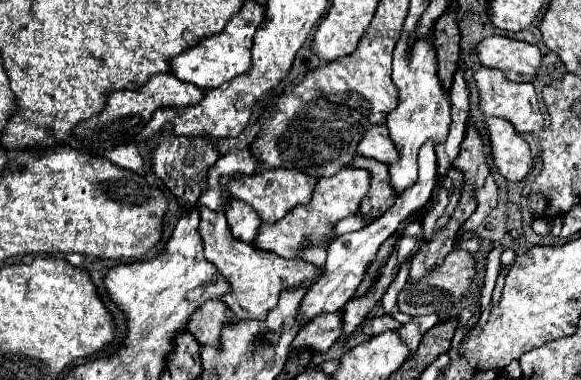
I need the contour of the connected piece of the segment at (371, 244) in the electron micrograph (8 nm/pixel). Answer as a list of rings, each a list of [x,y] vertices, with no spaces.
[[[426,142],[426,146],[420,148],[418,154],[418,180],[414,186],[408,186],[398,198],[396,204],[380,218],[374,220],[370,226],[364,226],[362,230],[350,232],[350,234],[342,234],[338,238],[334,238],[328,246],[328,260],[324,266],[324,274],[320,280],[314,282],[314,286],[306,292],[304,300],[300,302],[300,310],[298,310],[298,326],[306,326],[310,320],[314,320],[318,314],[332,314],[332,312],[340,312],[344,308],[344,304],[352,298],[352,294],[356,292],[356,288],[362,282],[362,276],[368,268],[368,264],[376,258],[376,252],[380,248],[380,244],[392,236],[398,226],[412,214],[418,212],[418,208],[422,208],[426,202],[430,202],[432,190],[438,184],[438,162],[436,162],[436,144],[434,142]]]

